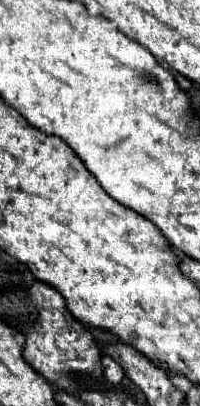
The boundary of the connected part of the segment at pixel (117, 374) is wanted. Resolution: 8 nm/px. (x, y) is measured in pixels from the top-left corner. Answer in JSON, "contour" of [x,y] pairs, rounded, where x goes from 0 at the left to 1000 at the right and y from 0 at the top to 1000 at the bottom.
{"contour":[[[510,879],[510,904],[520,904],[520,933],[550,943],[550,948],[590,948],[620,929],[620,914],[610,904],[560,884],[560,879]]]}

